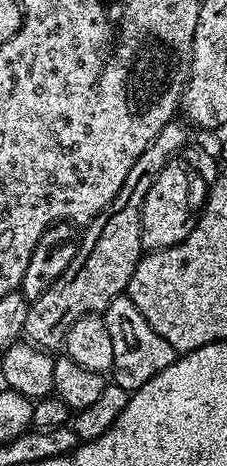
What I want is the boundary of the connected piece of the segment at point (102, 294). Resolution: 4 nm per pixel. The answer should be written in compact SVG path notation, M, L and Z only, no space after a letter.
M173 120L165 124L157 136L153 136L149 148L145 148L145 152L137 156L133 168L129 168L129 176L125 176L121 192L117 192L111 203L87 223L75 246L75 255L69 268L57 276L55 283L37 301L28 305L22 337L32 346L44 352L55 352L58 346L60 349L66 343L69 328L73 328L78 318L86 314L99 314L126 291L144 253L141 244L141 208L145 204L145 192L153 188L153 180L157 180L167 161L174 159L188 145L186 129L188 127L182 121Z

